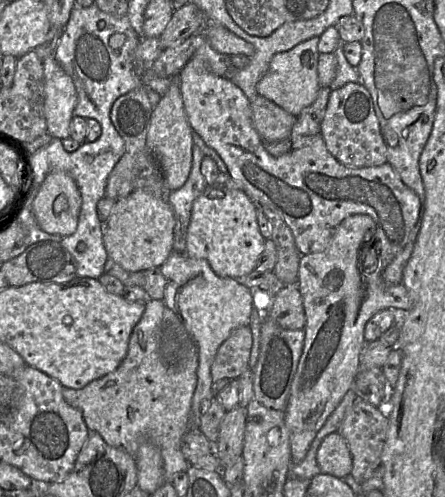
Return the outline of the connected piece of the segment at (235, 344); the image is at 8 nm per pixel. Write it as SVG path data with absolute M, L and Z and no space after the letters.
M250 326L235 329L220 345L211 365L213 384L222 379L238 379L248 368L252 347Z

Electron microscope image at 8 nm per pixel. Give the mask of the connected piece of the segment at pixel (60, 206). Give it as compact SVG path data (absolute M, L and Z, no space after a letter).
M63 171L49 173L32 203L37 225L48 234L61 237L77 228L82 198L75 180Z

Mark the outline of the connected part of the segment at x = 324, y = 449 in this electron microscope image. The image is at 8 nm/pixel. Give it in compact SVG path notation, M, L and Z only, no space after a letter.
M338 433L327 435L321 442L316 460L321 473L343 479L351 474L352 456L347 441Z

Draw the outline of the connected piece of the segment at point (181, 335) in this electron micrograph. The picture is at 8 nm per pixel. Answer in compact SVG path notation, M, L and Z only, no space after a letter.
M148 299L144 313L132 330L128 351L118 368L90 382L82 389L62 387L64 400L82 412L90 432L97 432L112 447L125 450L135 457L142 441L148 440L161 450L166 479L189 468L181 451L181 438L191 427L191 404L197 386L198 348L179 317L163 300Z

